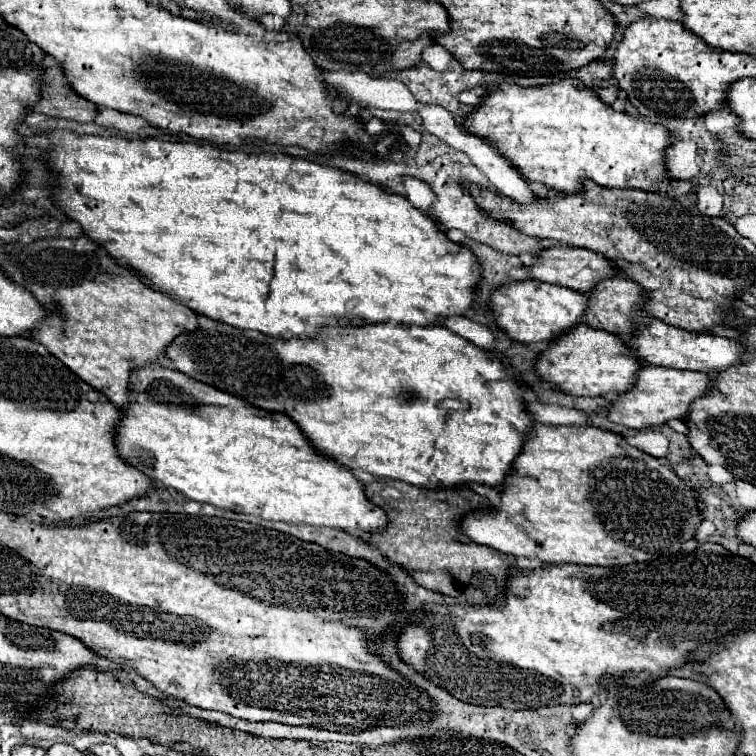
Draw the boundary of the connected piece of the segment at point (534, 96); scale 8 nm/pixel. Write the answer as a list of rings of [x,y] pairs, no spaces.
[[[568,77],[542,87],[518,87],[502,81],[492,87],[492,93],[482,101],[482,107],[470,117],[464,117],[464,127],[472,135],[490,137],[496,149],[514,167],[524,171],[528,181],[544,183],[556,191],[580,193],[588,179],[602,187],[642,191],[654,191],[658,185],[670,185],[674,181],[664,163],[664,153],[672,145],[670,131],[658,123],[646,123],[628,113],[614,111],[594,93],[594,89],[584,87],[576,78]]]

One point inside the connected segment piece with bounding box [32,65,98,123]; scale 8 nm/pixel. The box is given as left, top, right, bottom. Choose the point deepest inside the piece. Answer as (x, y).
(59, 100)

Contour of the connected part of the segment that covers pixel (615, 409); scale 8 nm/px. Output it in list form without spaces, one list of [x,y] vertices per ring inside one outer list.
[[[646,365],[638,371],[638,379],[632,391],[620,395],[620,399],[614,401],[608,417],[614,423],[620,423],[630,429],[638,429],[638,431],[666,425],[672,419],[686,419],[692,401],[702,395],[708,395],[710,383],[712,379],[700,371],[696,373],[696,371],[680,371],[680,369]]]

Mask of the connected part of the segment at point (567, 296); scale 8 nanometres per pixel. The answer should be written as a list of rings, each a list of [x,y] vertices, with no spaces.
[[[532,279],[520,283],[506,283],[504,287],[500,287],[492,295],[490,307],[496,313],[498,327],[504,329],[512,339],[518,339],[522,343],[554,343],[560,335],[586,321],[588,295],[568,287]]]

